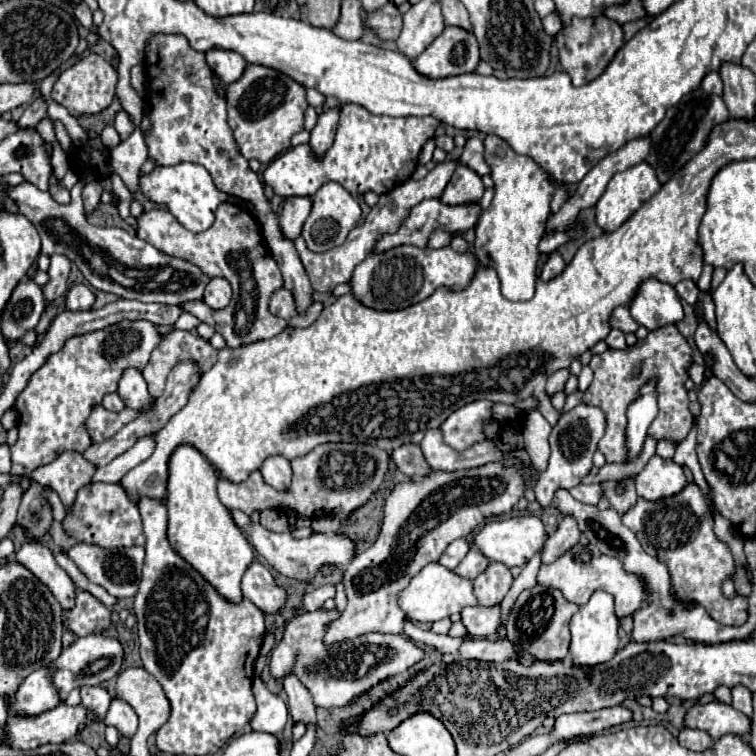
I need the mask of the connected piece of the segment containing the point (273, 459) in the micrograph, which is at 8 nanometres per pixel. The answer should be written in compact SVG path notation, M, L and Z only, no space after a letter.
M269 456L261 466L265 482L277 490L285 490L291 484L291 462L285 456Z

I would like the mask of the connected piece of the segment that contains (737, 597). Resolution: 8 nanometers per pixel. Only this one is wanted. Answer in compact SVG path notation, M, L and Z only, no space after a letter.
M689 482L679 494L669 498L637 498L637 502L623 514L623 524L637 534L647 554L669 566L673 592L677 592L681 600L697 600L719 624L743 626L747 622L749 598L739 592L727 598L721 590L725 580L735 580L737 566L729 546L715 536L713 514L709 512L707 500L695 482Z

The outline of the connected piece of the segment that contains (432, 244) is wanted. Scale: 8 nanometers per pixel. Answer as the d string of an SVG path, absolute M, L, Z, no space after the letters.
M433 232L433 236L429 238L429 248L443 248L443 246L449 246L449 236L451 232Z

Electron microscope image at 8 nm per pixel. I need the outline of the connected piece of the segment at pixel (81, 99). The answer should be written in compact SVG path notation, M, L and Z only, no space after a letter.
M89 54L87 58L75 62L73 66L69 66L67 70L61 72L57 84L53 86L51 96L55 96L57 102L61 100L61 104L73 116L77 116L77 114L97 114L111 104L111 100L115 98L115 88L117 88L115 68L107 60L103 60L99 54Z

